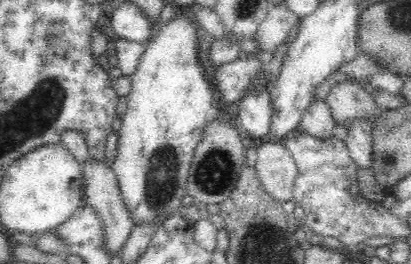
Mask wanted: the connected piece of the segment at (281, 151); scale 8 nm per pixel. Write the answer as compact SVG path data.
M272 139L269 143L261 144L257 148L254 168L263 189L274 200L281 204L292 201L298 169L282 141Z

